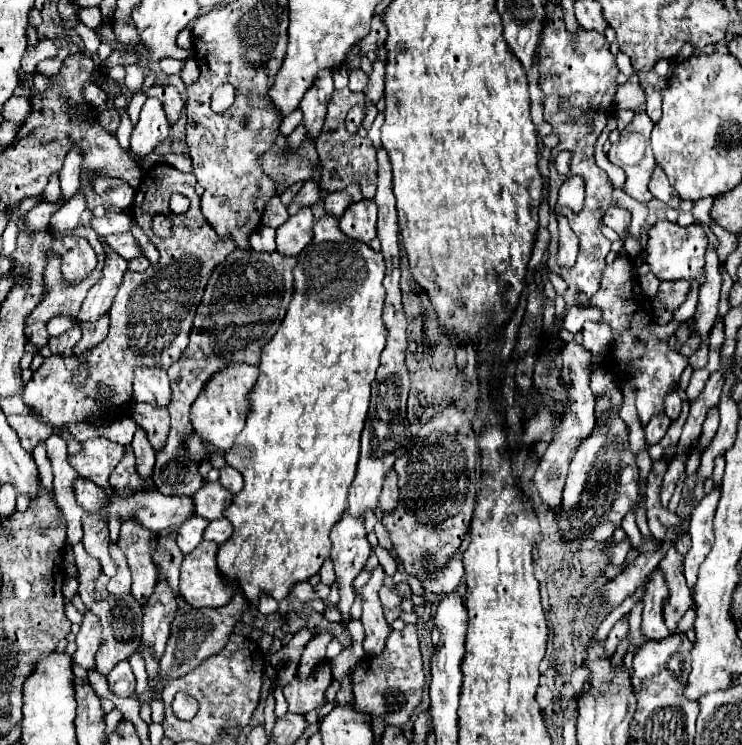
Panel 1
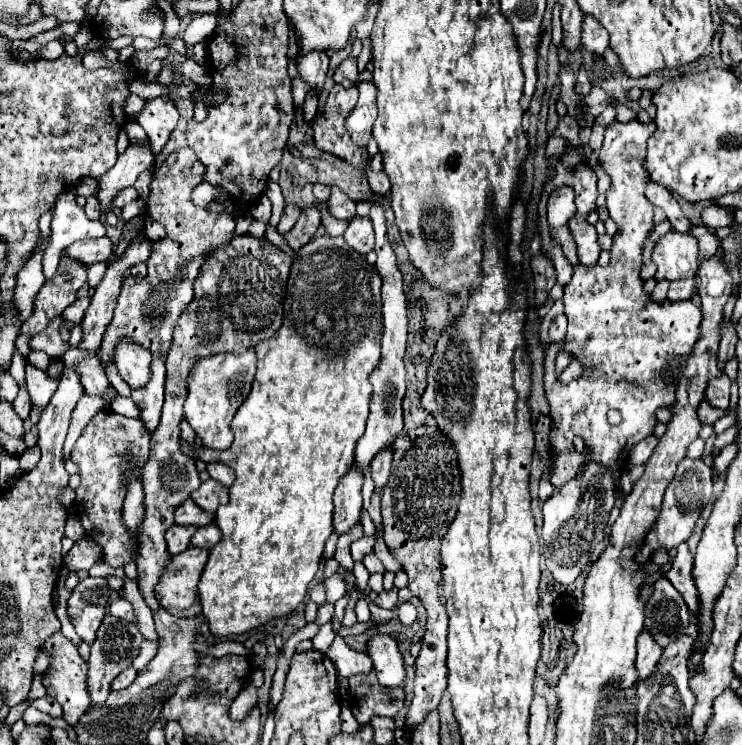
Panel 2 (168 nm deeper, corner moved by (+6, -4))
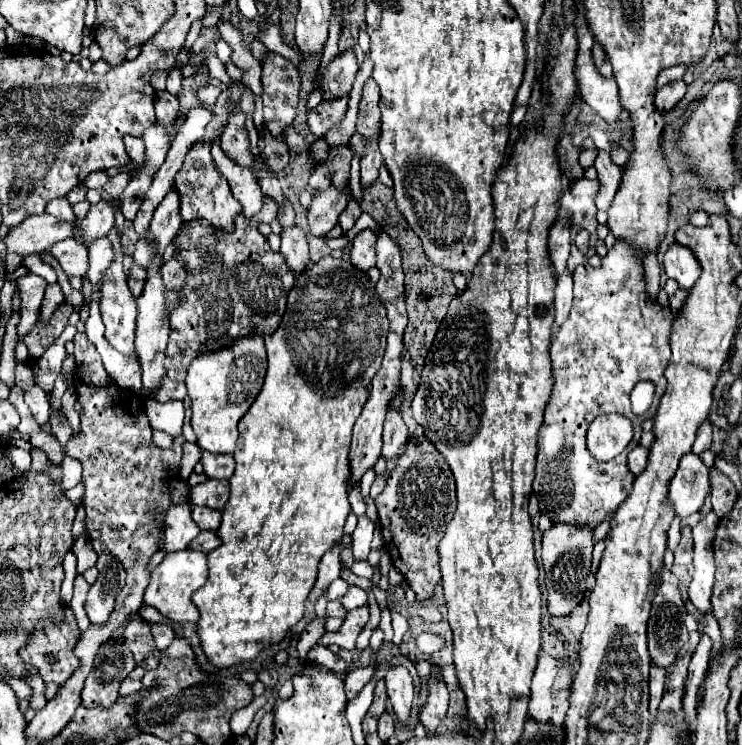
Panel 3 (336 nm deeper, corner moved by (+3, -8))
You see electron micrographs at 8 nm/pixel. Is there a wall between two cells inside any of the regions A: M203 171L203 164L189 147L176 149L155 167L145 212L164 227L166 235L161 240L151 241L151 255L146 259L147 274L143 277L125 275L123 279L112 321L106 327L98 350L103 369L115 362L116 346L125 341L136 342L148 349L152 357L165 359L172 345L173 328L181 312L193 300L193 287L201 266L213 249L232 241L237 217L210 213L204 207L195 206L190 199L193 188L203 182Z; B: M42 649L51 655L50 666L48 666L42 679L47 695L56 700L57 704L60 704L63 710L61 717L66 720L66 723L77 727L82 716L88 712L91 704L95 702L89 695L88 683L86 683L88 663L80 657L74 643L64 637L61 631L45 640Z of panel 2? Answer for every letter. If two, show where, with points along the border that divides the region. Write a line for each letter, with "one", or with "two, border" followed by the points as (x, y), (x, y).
A: one
B: one

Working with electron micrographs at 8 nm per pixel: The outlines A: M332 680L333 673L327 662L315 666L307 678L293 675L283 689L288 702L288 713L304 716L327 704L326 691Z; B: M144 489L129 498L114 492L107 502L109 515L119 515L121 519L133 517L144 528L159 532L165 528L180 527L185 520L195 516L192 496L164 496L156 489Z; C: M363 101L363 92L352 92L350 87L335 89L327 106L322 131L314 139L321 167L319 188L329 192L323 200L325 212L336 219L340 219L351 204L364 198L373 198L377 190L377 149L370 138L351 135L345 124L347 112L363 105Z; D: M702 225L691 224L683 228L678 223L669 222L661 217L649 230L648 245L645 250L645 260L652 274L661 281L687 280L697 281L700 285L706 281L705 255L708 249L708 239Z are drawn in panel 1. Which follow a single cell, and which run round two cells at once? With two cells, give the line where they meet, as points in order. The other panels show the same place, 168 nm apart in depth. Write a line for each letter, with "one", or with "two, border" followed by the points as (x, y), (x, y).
A: one
B: one
C: two, border (329, 193), (335, 189), (342, 189), (349, 183), (355, 183), (364, 197)
D: one

